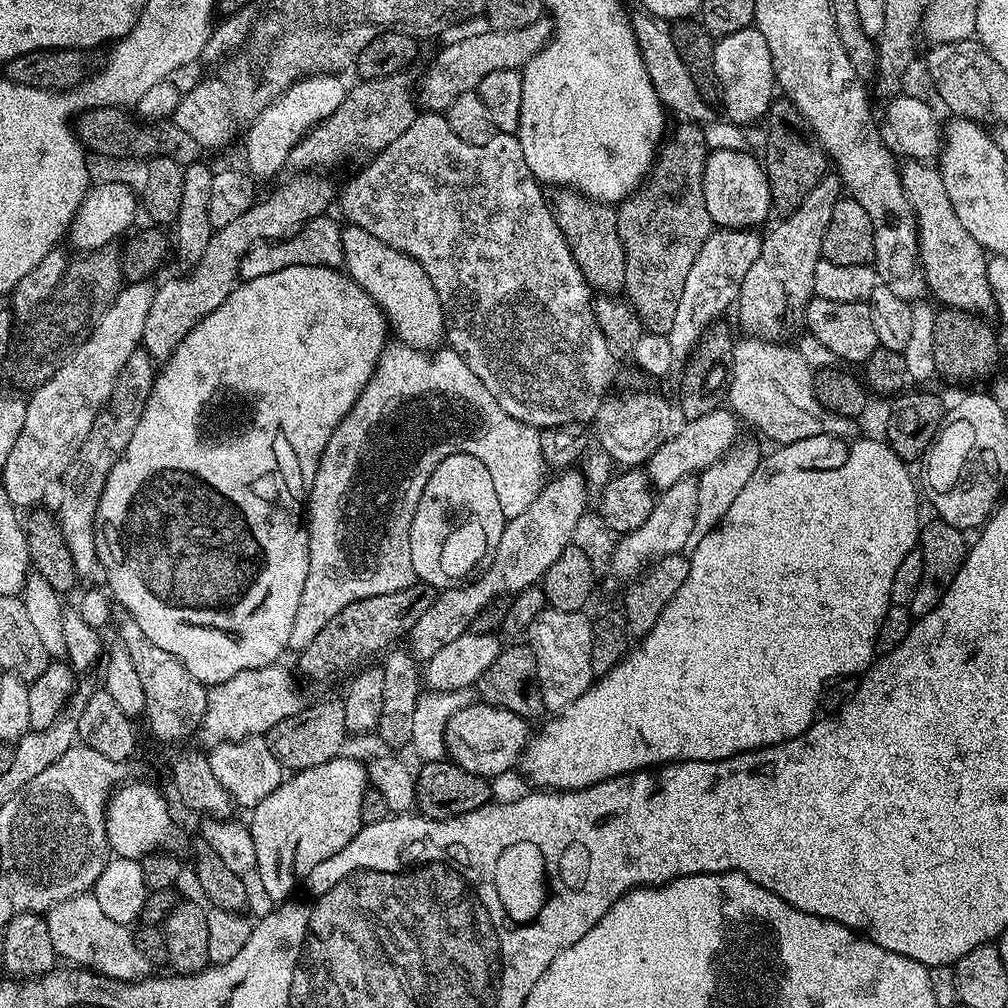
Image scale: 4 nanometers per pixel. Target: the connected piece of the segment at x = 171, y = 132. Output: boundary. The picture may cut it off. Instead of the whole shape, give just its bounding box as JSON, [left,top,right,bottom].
[73,107,204,167]

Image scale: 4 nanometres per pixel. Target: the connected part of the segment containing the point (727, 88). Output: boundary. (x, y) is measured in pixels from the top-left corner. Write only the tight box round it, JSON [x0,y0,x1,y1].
[714,27,776,126]

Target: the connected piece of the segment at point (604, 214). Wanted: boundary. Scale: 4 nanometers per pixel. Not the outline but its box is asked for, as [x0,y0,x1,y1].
[546,187,626,294]

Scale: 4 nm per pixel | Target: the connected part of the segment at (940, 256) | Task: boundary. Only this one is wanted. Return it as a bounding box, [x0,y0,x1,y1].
[900,162,994,313]

